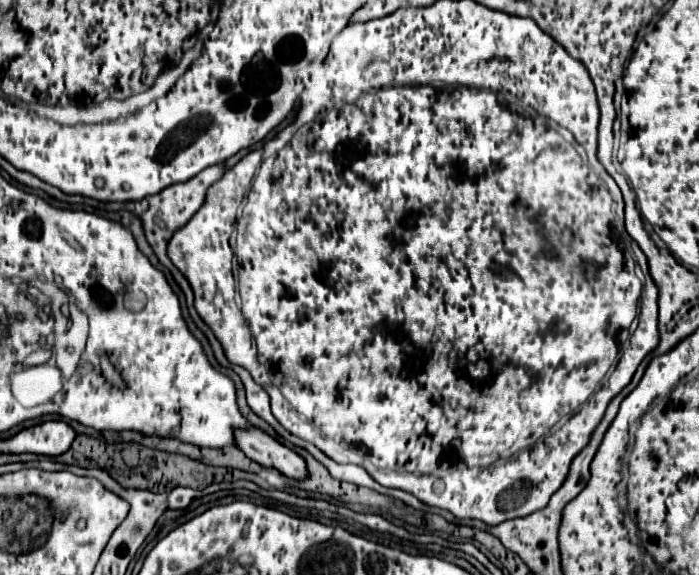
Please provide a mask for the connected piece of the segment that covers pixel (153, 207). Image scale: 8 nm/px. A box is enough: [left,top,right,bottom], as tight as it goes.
[124,165,226,321]

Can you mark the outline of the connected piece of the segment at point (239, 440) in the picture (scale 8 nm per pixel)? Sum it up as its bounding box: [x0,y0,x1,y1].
[234,427,306,479]

